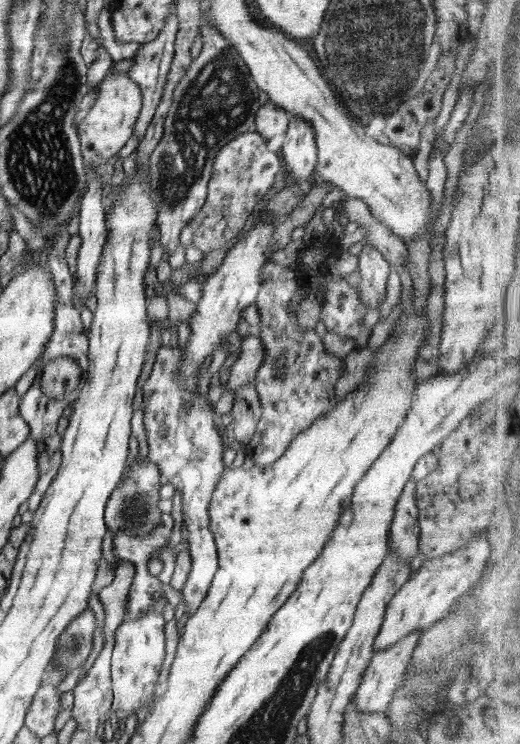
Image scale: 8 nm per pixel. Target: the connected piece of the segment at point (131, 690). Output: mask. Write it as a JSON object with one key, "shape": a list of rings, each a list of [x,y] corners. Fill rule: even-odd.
{"shape":[[[152,608],[144,616],[131,618],[127,613],[122,624],[116,628],[111,650],[111,688],[113,705],[129,714],[138,714],[154,699],[156,682],[160,678],[160,668],[164,664],[166,636],[165,620],[162,614]]]}

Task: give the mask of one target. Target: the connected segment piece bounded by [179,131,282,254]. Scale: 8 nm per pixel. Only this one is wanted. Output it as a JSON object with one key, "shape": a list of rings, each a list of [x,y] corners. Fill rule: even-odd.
{"shape":[[[244,132],[220,148],[211,163],[207,198],[200,211],[181,231],[181,246],[194,246],[206,254],[217,248],[226,248],[226,243],[240,233],[254,206],[273,187],[280,175],[280,158],[277,153],[268,150],[266,143],[266,138],[260,132]]]}

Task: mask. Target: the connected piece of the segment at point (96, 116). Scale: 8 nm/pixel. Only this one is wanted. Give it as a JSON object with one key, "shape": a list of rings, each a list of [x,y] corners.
{"shape":[[[109,69],[98,86],[96,101],[77,128],[83,163],[94,166],[106,163],[126,145],[142,108],[140,86],[129,78],[129,73],[114,73]]]}

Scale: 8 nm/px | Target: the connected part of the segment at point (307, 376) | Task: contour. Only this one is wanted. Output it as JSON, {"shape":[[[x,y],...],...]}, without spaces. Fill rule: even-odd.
{"shape":[[[290,280],[290,284],[282,286],[278,292],[263,283],[261,296],[254,303],[262,314],[259,338],[266,352],[253,380],[262,415],[255,434],[245,448],[246,456],[252,458],[254,466],[263,467],[280,459],[296,435],[309,428],[310,424],[338,403],[335,387],[343,372],[340,359],[326,352],[322,337],[315,330],[299,326],[297,314],[290,312],[289,308],[294,290],[294,280]]]}

